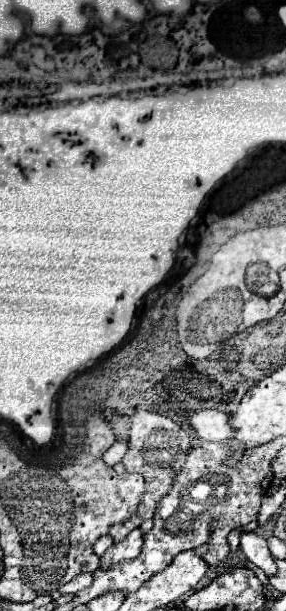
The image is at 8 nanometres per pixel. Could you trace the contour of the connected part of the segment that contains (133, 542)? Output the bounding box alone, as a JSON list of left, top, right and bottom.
[100,529,142,569]

